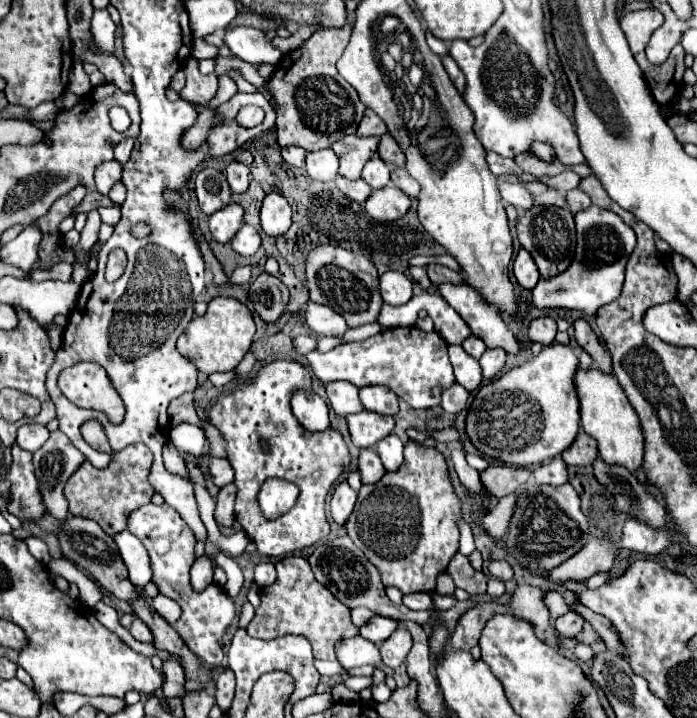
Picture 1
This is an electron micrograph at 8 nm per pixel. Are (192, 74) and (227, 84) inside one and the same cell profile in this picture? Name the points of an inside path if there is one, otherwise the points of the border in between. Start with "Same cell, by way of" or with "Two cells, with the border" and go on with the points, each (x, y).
Two cells, with the border (194, 106), (204, 106), (205, 104), (208, 104), (209, 102), (211, 102), (211, 100), (213, 100), (218, 90), (218, 77)

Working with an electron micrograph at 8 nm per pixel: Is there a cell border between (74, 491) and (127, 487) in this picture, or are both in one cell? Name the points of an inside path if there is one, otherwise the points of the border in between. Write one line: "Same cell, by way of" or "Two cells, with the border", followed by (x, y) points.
Same cell, by way of (101, 482)

